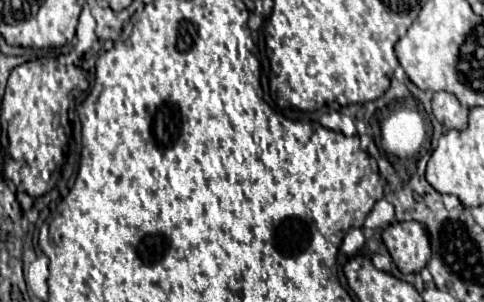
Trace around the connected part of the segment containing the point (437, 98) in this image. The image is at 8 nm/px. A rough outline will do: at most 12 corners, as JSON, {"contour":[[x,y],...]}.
{"contour":[[436,92],[432,112],[446,128],[464,130],[468,108]]}

